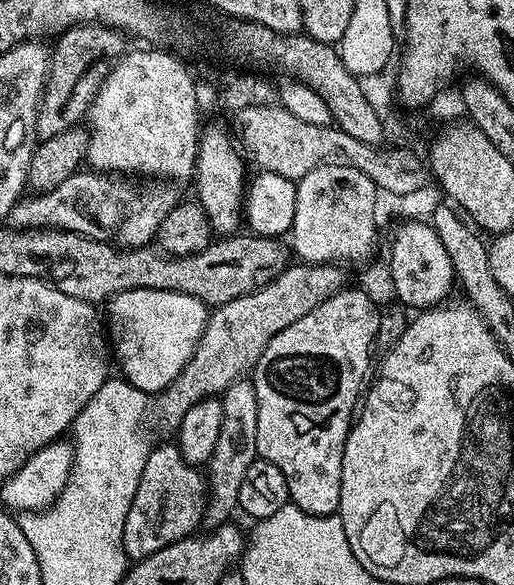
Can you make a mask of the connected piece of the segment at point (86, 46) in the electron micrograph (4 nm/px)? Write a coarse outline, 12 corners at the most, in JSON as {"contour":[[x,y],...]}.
{"contour":[[66,26],[52,46],[38,142],[83,121],[127,35]]}

